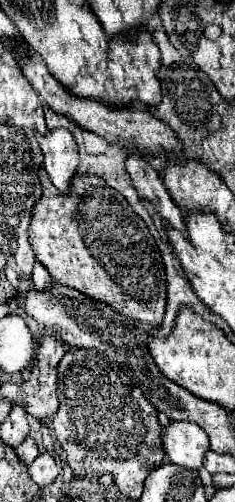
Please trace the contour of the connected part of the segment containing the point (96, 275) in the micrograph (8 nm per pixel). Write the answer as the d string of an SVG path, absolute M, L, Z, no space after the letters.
M43 167L39 169L43 197L39 199L39 205L35 205L33 209L31 227L29 227L29 241L35 249L37 261L45 265L45 269L49 271L55 283L77 289L95 301L107 303L115 311L131 319L143 321L151 327L159 327L167 305L167 281L165 281L165 265L161 251L146 226L143 226L143 220L126 202L127 199L111 187L103 187L103 183L99 185L91 183L89 177L95 175L75 175L71 193L65 199L59 199L57 189L49 181L44 181L44 178L48 178L46 171Z

